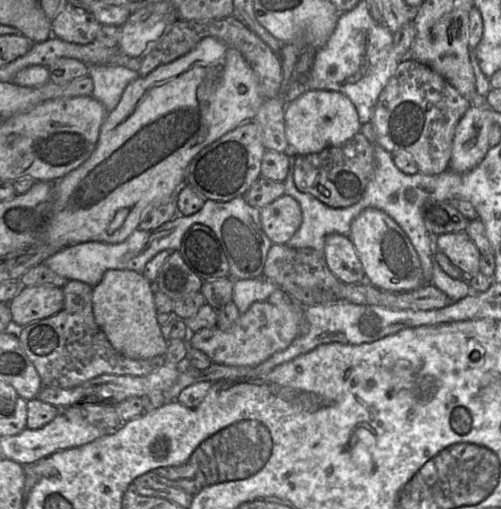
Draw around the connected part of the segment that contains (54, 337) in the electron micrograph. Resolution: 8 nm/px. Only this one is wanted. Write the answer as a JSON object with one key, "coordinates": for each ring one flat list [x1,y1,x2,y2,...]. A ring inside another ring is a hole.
{"coordinates":[[69,280,62,289,64,306,57,314,16,329,19,341,34,364,43,386,72,388,103,374,146,376,166,364,165,355,131,359,114,349,94,319,93,286]]}

